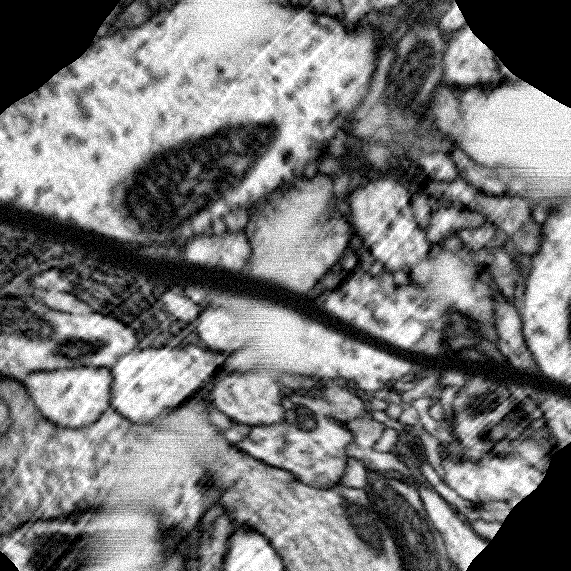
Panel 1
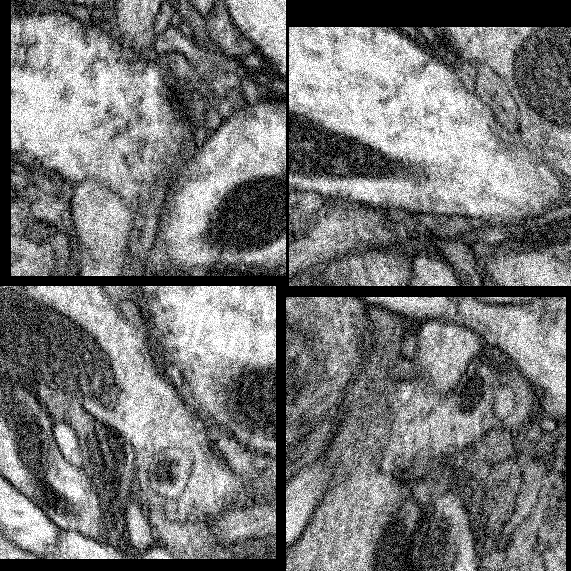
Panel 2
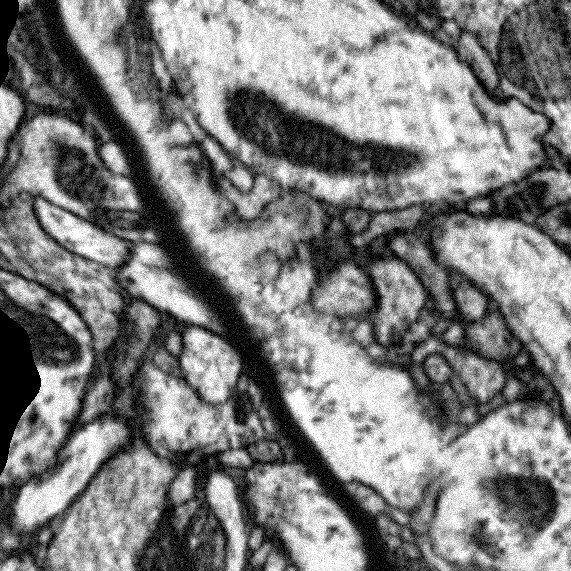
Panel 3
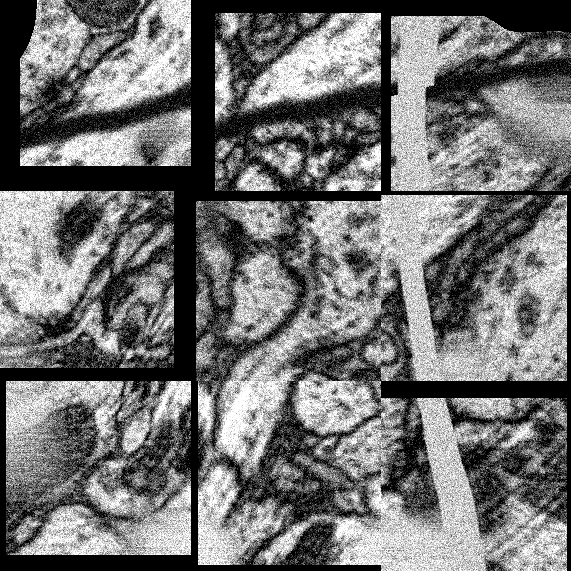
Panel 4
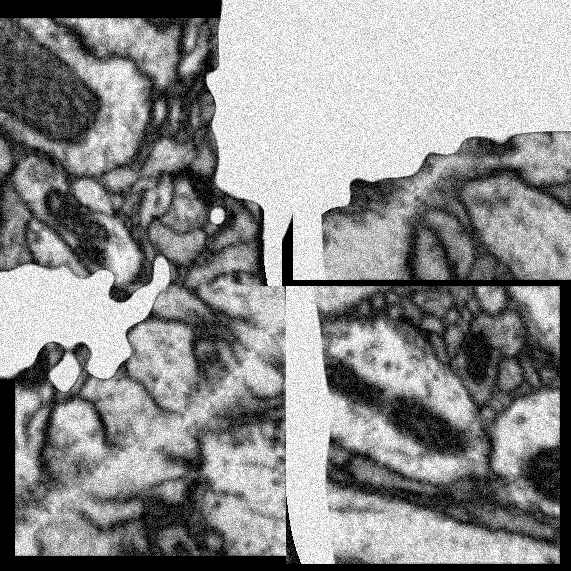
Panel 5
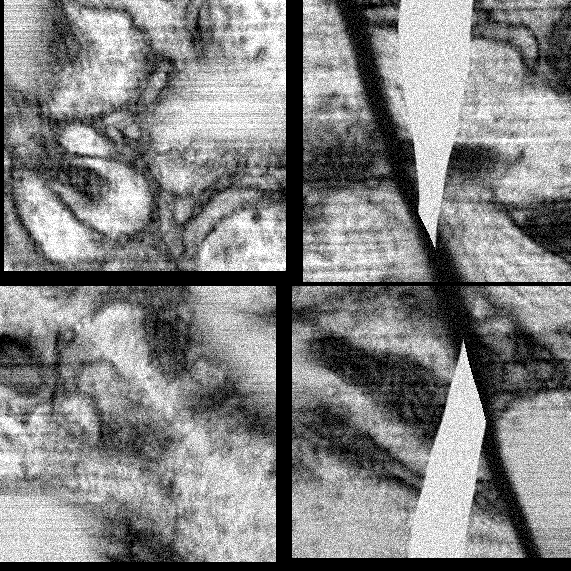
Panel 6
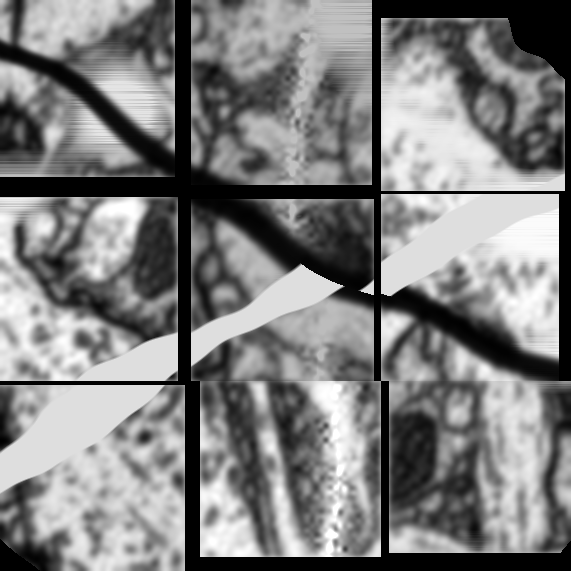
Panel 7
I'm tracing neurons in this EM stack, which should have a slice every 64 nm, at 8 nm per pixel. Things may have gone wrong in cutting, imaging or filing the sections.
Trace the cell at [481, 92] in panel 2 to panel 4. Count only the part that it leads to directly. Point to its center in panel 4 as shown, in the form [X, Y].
[94, 49]

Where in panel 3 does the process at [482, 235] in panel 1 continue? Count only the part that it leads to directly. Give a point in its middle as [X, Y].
[437, 369]

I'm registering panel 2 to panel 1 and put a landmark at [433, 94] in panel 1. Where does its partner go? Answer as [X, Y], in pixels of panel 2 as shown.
[543, 261]

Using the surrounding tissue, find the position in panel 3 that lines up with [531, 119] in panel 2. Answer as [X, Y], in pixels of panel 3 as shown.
[510, 92]

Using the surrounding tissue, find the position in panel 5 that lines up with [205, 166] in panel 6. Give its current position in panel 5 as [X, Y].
[183, 226]

